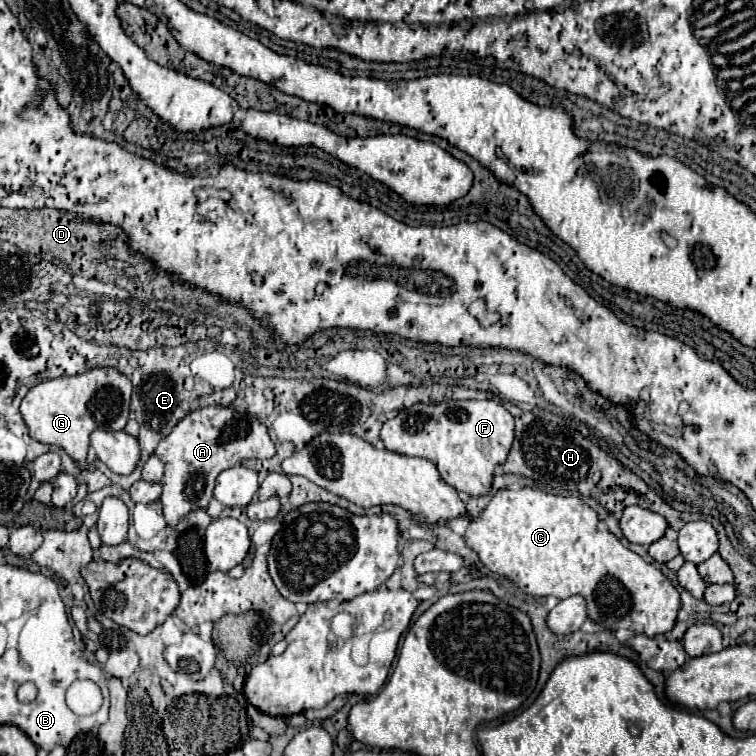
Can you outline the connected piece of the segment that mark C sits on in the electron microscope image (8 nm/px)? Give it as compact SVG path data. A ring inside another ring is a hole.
M532 486L520 490L500 488L480 516L472 518L464 542L480 556L488 570L506 576L532 596L558 596L564 600L572 594L582 594L588 602L590 620L602 622L608 630L630 628L646 636L670 632L680 610L678 590L660 568L622 546L610 530L598 530L598 522L596 510L578 496L556 496Z

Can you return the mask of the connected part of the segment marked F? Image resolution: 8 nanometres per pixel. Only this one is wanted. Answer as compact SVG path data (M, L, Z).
M444 400L438 404L414 404L400 410L396 418L382 426L380 440L388 450L428 458L438 468L444 482L448 482L460 494L482 496L492 486L494 466L506 460L510 452L510 444L514 440L514 418L498 400Z

